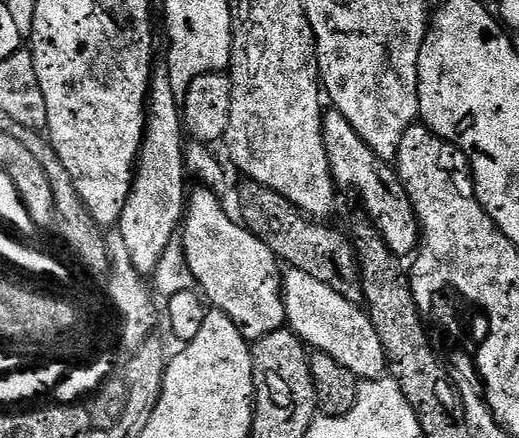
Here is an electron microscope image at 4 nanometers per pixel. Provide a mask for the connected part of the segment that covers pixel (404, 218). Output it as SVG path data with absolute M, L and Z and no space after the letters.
M330 109L322 117L321 136L334 183L342 191L354 190L361 197L360 209L377 225L387 248L391 248L391 252L395 252L398 258L408 259L419 245L419 227L413 205L407 196L405 185L397 177L396 169L387 164L386 159L375 156L371 148L367 148L359 132L355 132L355 128L347 124L338 110Z

